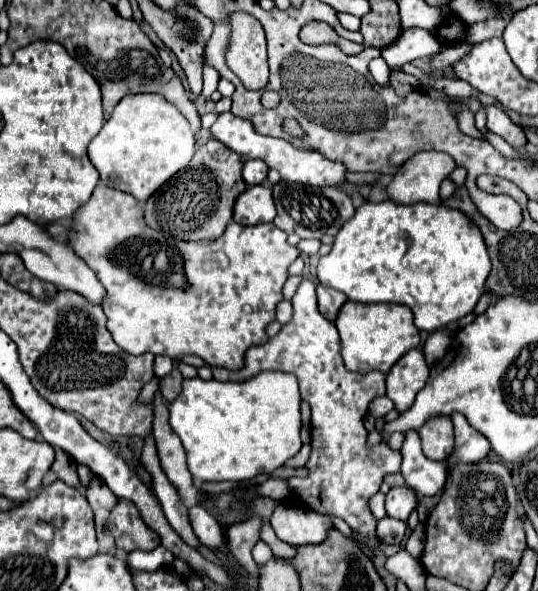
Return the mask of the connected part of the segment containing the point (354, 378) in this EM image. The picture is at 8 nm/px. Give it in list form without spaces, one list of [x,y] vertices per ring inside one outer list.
[[[303,279],[291,299],[293,317],[281,331],[263,345],[253,345],[245,353],[245,365],[233,373],[231,369],[211,369],[219,381],[245,381],[259,371],[275,369],[293,373],[299,381],[301,399],[311,405],[311,457],[307,461],[309,475],[305,479],[291,477],[291,493],[317,513],[337,515],[367,537],[375,537],[375,517],[367,511],[367,499],[379,491],[385,475],[401,471],[401,453],[387,445],[367,447],[367,431],[363,417],[369,403],[385,395],[383,373],[351,373],[345,369],[341,357],[341,341],[335,325],[327,321],[317,309],[315,283]]]

